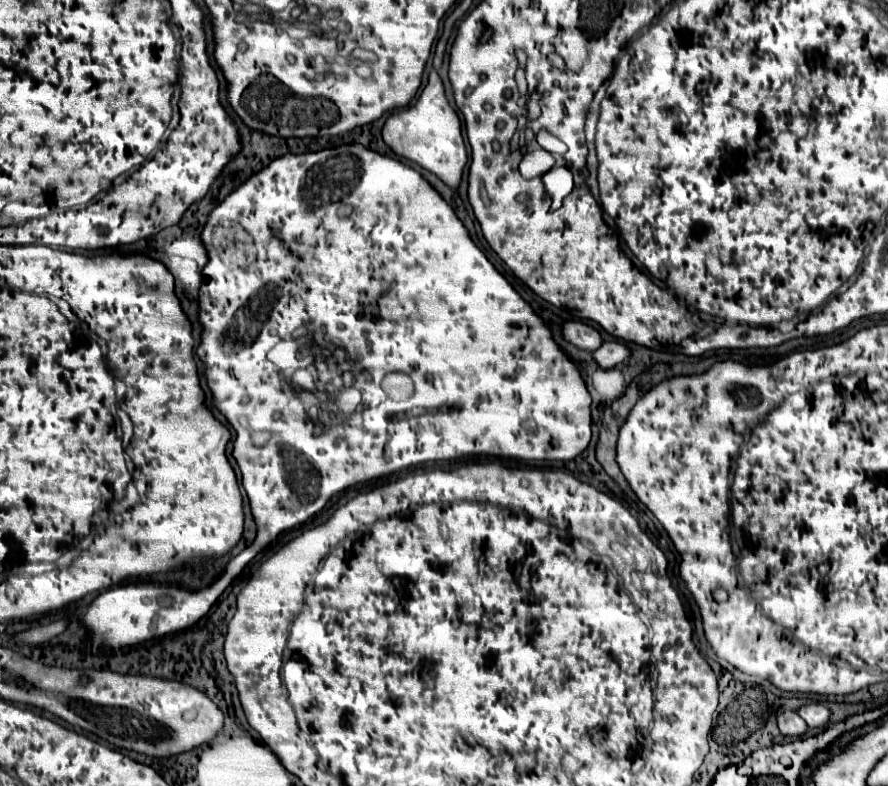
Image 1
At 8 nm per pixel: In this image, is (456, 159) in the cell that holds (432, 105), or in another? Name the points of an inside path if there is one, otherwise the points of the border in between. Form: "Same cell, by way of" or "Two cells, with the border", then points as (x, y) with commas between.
Same cell, by way of (441, 133)

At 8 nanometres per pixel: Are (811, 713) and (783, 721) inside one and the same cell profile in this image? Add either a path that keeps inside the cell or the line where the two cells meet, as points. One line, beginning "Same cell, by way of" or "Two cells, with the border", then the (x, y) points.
Two cells, with the border (794, 710), (798, 713), (798, 716), (800, 716), (800, 718), (802, 718), (802, 720), (804, 720), (804, 722), (809, 727)

